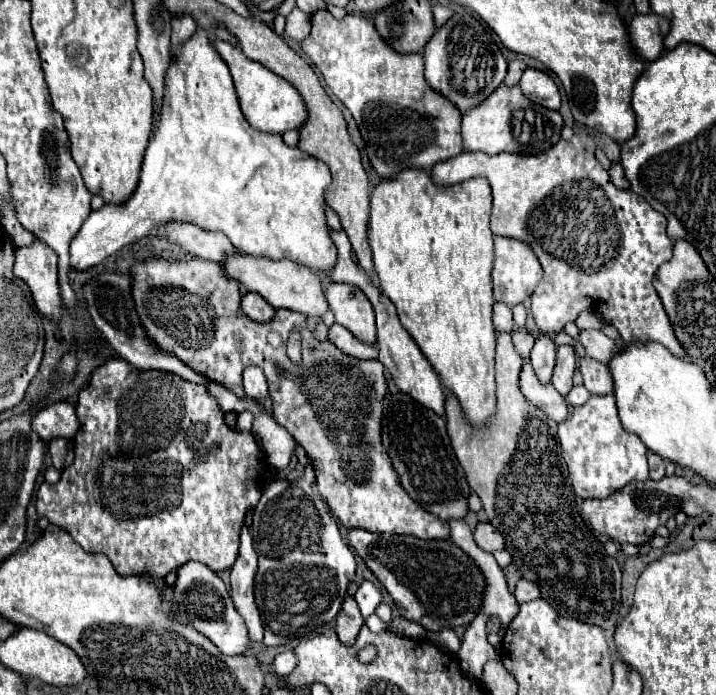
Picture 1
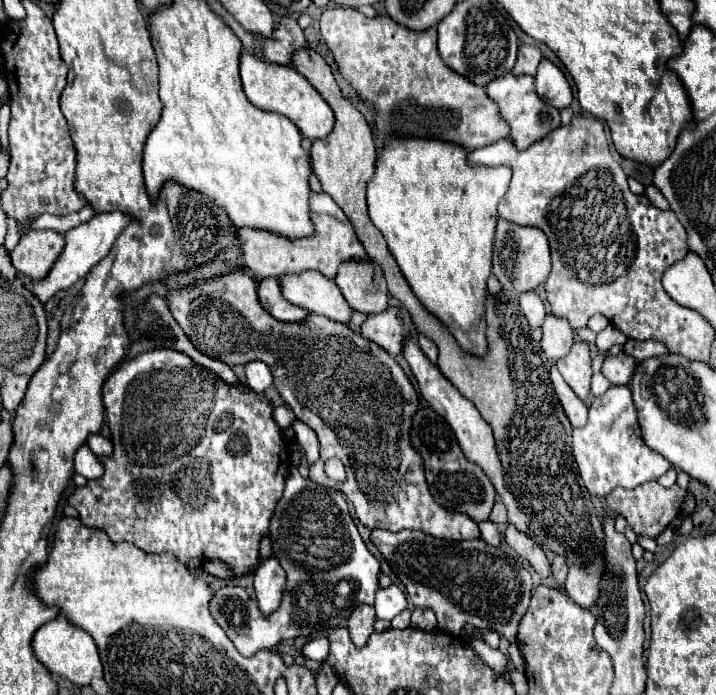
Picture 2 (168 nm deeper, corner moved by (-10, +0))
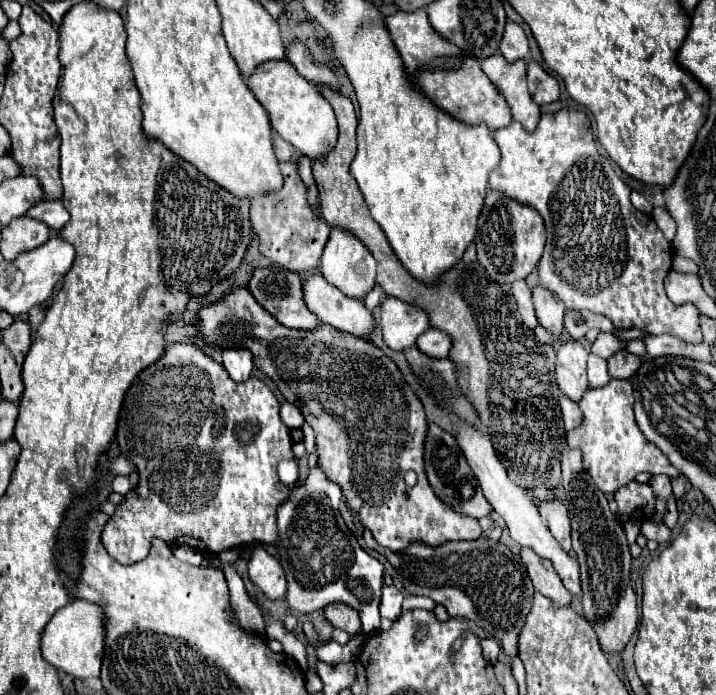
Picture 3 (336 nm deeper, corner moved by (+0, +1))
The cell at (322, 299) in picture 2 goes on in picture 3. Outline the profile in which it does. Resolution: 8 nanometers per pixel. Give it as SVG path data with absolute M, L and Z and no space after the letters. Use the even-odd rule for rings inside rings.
M323 274L307 278L303 288L307 308L317 314L323 324L365 340L373 334L375 318L361 298L349 298L341 294L333 284L325 282Z

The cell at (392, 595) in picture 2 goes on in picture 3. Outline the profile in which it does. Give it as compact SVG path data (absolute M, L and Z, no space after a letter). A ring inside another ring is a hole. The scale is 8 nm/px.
M385 586L381 596L381 616L397 620L401 614L401 604L403 604L403 594L395 586Z

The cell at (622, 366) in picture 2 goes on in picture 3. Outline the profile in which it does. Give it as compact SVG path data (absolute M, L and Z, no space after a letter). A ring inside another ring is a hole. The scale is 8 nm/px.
M627 350L617 352L613 358L607 360L609 364L609 376L619 378L619 380L629 380L641 366L641 358L629 354Z

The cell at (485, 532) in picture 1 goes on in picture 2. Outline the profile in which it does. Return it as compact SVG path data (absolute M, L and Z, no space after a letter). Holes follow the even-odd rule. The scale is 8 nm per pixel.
M509 523L505 533L503 533L503 539L513 551L517 551L517 555L521 555L525 561L529 561L541 577L549 577L551 575L545 551L531 537L527 537L525 533L519 533L519 529L511 527L511 523Z

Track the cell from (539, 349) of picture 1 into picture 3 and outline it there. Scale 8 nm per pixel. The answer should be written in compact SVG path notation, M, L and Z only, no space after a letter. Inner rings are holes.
M541 284L531 288L531 294L533 294L533 304L541 326L545 326L555 336L559 336L563 330L563 314L565 314L563 302L553 292L545 290Z

